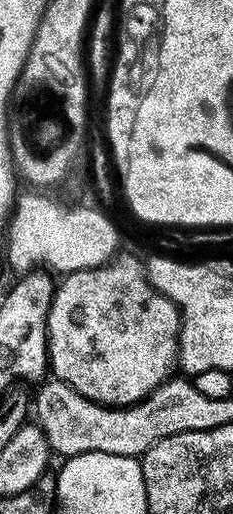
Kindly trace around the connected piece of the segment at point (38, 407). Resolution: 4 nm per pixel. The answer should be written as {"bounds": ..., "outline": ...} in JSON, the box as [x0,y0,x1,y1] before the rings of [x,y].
{"bounds":[32,377,208,459],"outline":[[[172,377],[170,380],[166,381],[160,387],[156,389],[156,391],[152,392],[142,401],[138,401],[134,405],[127,406],[106,406],[102,404],[97,404],[95,401],[88,400],[86,397],[80,395],[79,392],[75,391],[74,388],[68,387],[66,383],[57,379],[50,379],[46,382],[43,382],[37,389],[39,389],[38,393],[35,392],[33,401],[32,401],[32,409],[34,412],[35,420],[37,424],[41,426],[43,431],[45,432],[45,437],[49,441],[49,445],[51,450],[60,457],[69,459],[71,457],[75,457],[78,454],[86,454],[86,453],[104,453],[104,454],[118,454],[124,455],[125,457],[140,457],[142,454],[146,453],[148,447],[152,447],[162,438],[167,438],[168,435],[176,435],[180,434],[182,431],[198,431],[204,430],[208,427],[208,420],[206,421],[206,408],[208,408],[208,402],[206,397],[200,393],[200,391],[196,390],[196,387],[193,385],[193,382],[186,377]]]}

